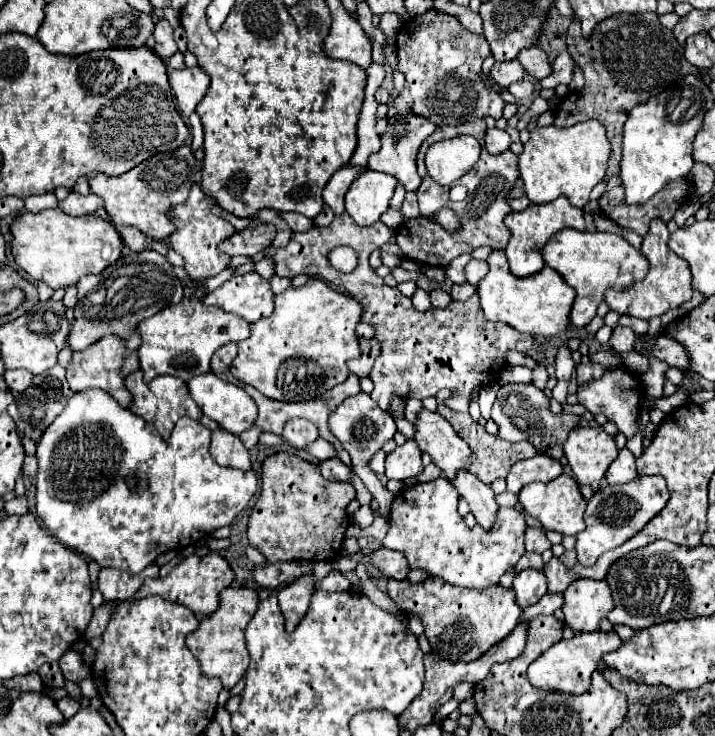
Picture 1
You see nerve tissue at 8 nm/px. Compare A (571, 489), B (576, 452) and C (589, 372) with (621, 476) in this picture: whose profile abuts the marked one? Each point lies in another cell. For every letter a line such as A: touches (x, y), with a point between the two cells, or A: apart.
A: apart
B: touches (611, 463)
C: apart

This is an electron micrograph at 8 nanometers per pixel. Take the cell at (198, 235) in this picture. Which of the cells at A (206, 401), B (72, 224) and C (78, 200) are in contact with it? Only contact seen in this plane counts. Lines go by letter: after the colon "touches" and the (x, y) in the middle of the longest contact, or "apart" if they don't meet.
A: apart
B: apart
C: apart

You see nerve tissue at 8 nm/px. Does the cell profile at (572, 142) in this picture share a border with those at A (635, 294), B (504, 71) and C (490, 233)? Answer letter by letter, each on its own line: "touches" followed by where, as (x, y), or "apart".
A: apart
B: apart
C: touches (517, 168)

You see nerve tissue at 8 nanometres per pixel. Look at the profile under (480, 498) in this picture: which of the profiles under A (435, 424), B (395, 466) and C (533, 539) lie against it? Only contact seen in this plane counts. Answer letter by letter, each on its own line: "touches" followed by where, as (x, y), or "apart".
A: touches (455, 472)
B: apart
C: apart

